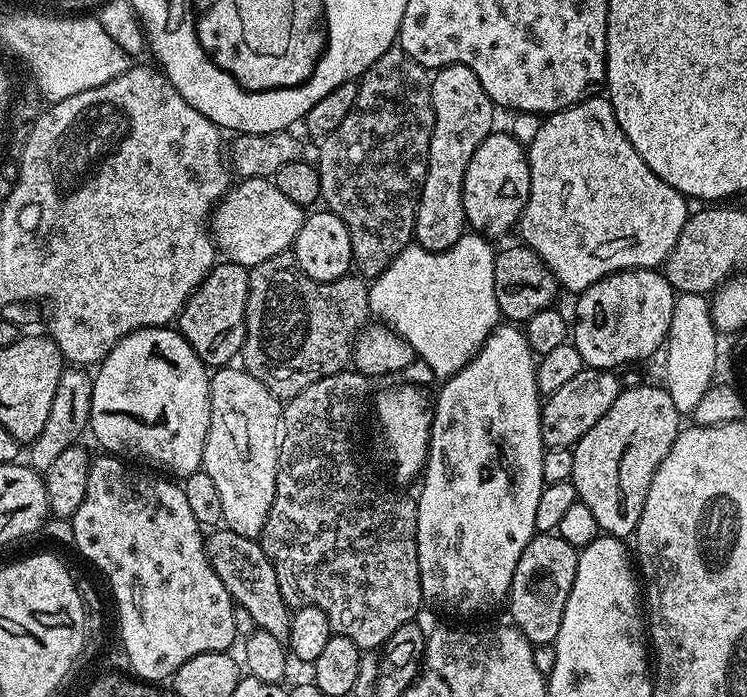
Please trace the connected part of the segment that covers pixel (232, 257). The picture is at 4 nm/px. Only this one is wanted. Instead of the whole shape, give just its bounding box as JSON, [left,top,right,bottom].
[210,176,305,270]

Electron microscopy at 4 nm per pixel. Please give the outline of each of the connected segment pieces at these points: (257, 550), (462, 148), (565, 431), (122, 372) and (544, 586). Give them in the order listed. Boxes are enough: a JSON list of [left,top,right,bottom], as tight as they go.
[[206,527,292,642],[416,64,494,252],[540,366,622,449],[90,326,212,478],[510,534,577,646]]

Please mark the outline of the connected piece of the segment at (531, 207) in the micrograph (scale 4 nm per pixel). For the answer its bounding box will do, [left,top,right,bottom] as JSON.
[518,94,689,294]

